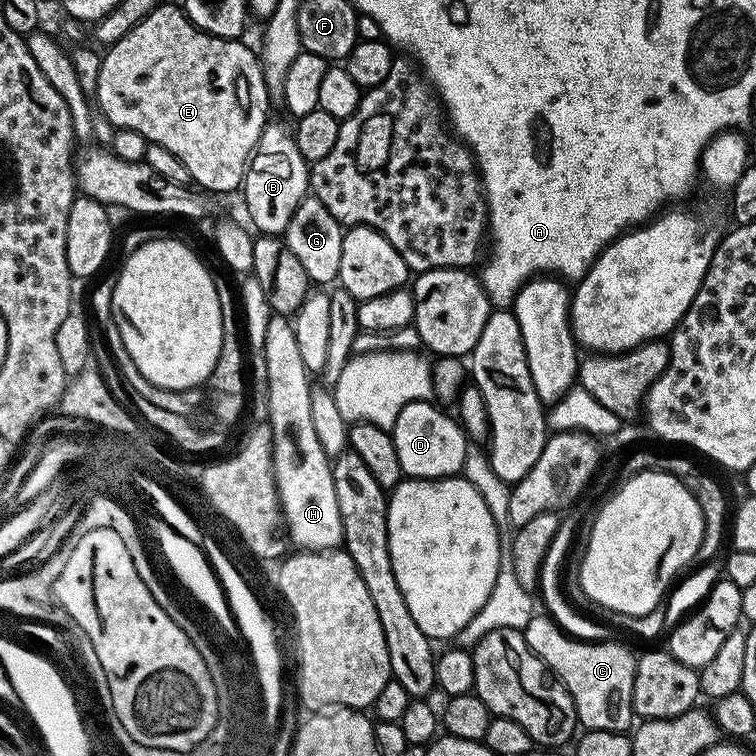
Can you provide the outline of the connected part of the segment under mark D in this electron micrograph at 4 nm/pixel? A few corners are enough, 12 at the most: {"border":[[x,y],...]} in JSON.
{"border":[[431,399],[402,406],[391,428],[413,480],[463,473],[470,441]]}

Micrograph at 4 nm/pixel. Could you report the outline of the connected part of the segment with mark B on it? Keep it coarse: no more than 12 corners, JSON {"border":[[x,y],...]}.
{"border":[[265,123],[244,172],[251,227],[280,236],[309,195],[308,161]]}

